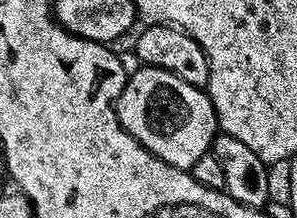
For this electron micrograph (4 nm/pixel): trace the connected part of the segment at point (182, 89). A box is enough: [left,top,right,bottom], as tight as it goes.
[117,65,219,171]

